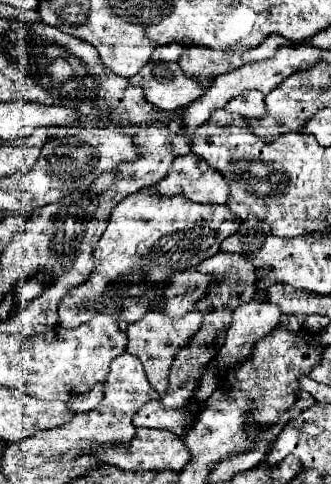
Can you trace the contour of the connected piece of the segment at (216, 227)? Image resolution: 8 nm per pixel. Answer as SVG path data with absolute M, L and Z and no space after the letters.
M145 188L113 208L107 230L93 252L93 274L111 274L111 280L121 284L121 292L125 286L127 298L141 298L143 292L167 282L173 274L195 268L217 254L221 242L239 226L241 220L227 206L197 204L185 196L157 196L153 188Z

